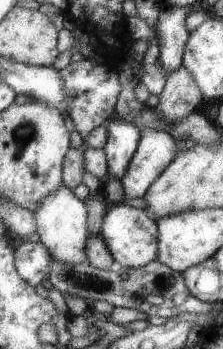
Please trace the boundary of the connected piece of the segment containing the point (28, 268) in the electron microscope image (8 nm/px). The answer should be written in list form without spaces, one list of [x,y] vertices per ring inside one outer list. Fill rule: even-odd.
[[[27,241],[19,250],[17,250],[17,266],[19,274],[30,282],[34,287],[43,284],[45,280],[49,281],[52,269],[52,254],[50,250],[42,243]]]

